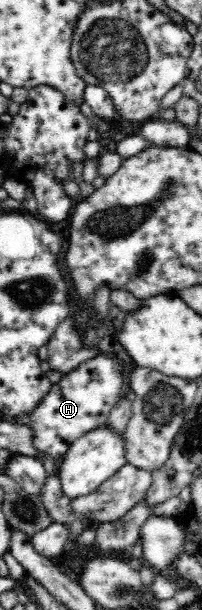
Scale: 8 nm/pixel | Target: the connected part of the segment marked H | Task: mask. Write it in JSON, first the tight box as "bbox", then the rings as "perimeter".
{"bbox":[17,355,123,462],"perimeter":[[[97,355],[71,372],[64,373],[60,383],[53,384],[51,392],[41,400],[41,404],[29,416],[17,417],[17,421],[31,426],[35,431],[35,449],[59,462],[77,438],[105,426],[117,398],[121,396],[123,375],[121,360]]]}

